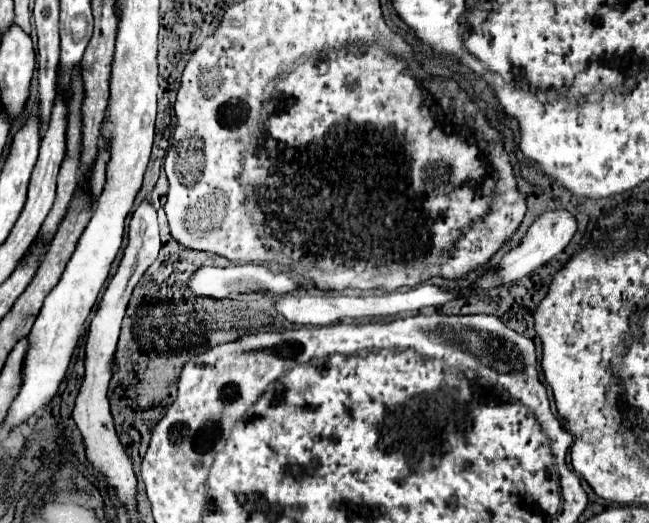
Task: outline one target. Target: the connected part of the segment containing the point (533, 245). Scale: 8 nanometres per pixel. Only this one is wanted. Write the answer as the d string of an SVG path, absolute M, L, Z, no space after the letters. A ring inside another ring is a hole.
M557 208L557 210L551 210L551 212L545 212L541 214L529 228L529 232L523 236L521 244L507 252L499 264L499 274L489 274L485 278L481 278L477 282L477 288L479 290L489 290L489 288L495 288L495 286L501 286L501 284L509 284L509 282L517 282L521 280L523 276L527 276L531 270L539 268L541 264L549 262L551 258L555 258L559 252L563 252L563 248L569 244L569 240L573 238L577 230L577 220L571 212L563 210L563 208Z

